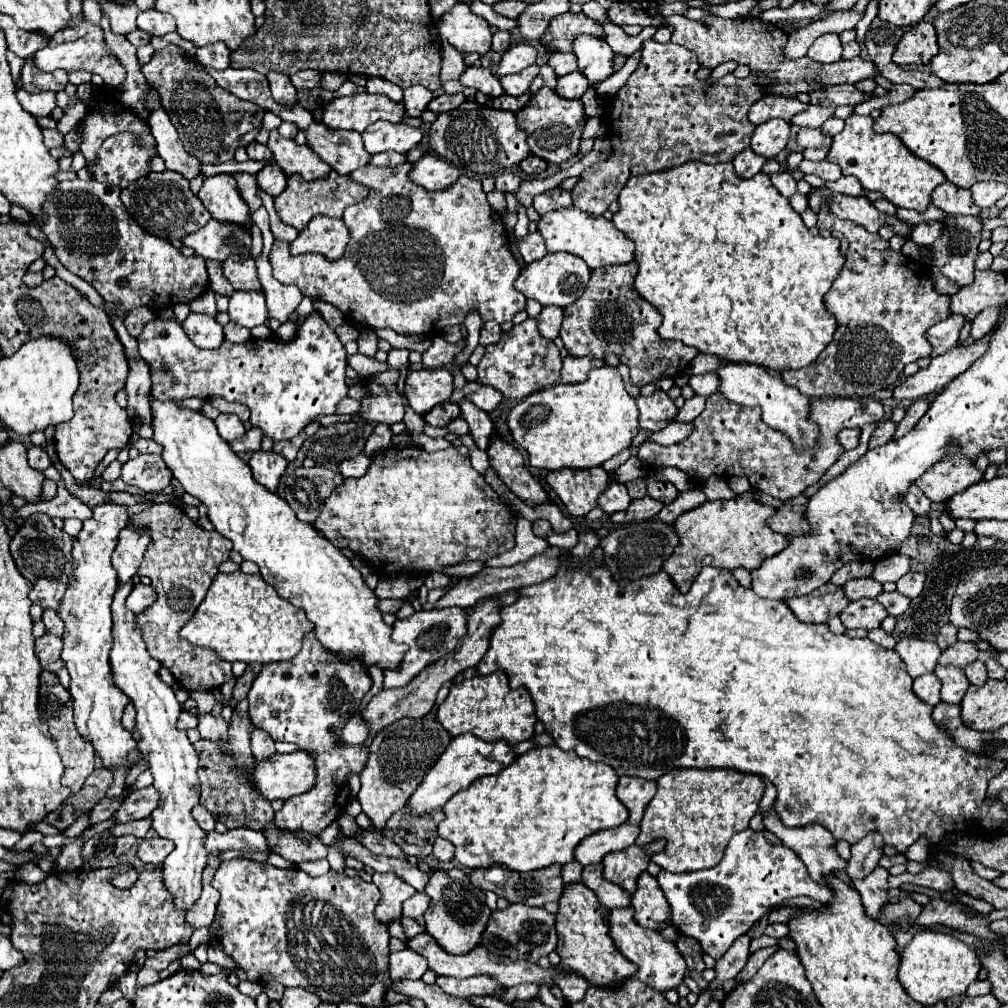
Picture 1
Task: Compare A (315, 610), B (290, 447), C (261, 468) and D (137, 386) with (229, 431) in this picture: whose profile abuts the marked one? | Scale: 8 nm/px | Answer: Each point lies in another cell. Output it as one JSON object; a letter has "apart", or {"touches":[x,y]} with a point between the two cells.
{"A":{"touches":[219,433]},"B":"apart","C":"apart","D":"apart"}

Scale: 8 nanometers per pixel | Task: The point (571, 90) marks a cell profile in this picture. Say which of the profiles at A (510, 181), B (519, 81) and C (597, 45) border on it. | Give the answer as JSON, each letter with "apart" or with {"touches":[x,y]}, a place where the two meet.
{"A":"apart","B":"apart","C":{"touches":[584,76]}}

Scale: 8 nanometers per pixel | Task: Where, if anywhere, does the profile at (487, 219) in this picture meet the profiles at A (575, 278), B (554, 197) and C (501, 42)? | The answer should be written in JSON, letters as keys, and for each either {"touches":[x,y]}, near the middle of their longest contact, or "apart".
{"A":{"touches":[515,286]},"B":"apart","C":"apart"}

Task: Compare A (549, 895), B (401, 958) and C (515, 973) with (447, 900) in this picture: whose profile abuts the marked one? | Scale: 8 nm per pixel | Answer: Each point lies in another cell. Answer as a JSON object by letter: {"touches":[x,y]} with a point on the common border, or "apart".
{"A":{"touches":[475,886]},"B":"apart","C":{"touches":[445,949]}}

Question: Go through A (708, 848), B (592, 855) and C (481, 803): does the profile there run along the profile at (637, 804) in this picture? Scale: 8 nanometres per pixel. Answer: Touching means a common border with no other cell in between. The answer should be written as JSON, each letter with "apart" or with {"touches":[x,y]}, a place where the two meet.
{"A":{"touches":[649,802]},"B":{"touches":[632,823]},"C":{"touches":[621,801]}}

